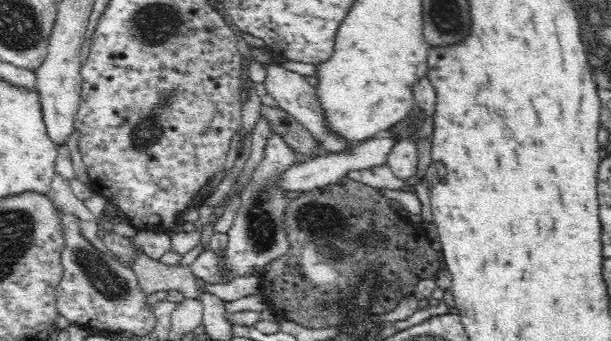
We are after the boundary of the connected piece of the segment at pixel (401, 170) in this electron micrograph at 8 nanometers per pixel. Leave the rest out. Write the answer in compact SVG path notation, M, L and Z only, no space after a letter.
M414 137L398 139L392 145L386 164L396 178L407 182L415 181L415 170L418 166L418 153Z

